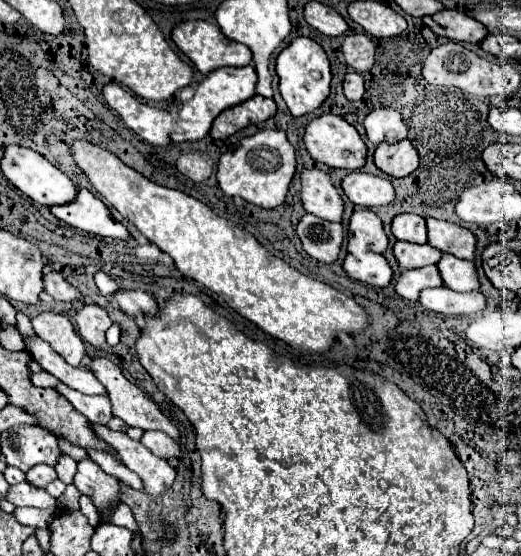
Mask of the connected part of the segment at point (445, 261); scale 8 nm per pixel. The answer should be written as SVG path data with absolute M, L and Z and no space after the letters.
M443 255L437 263L437 269L443 279L443 285L451 291L467 293L467 291L479 289L477 271L471 261L461 261L453 255Z

